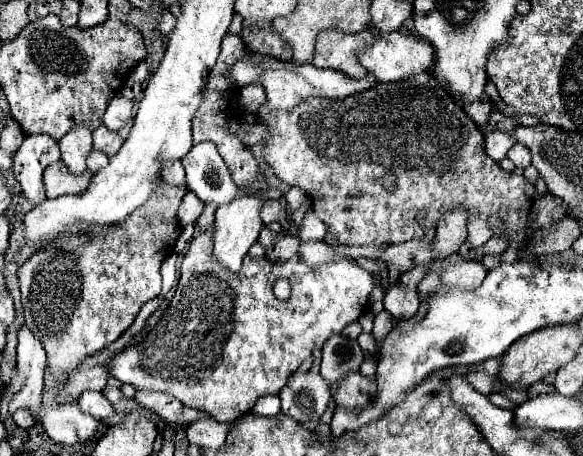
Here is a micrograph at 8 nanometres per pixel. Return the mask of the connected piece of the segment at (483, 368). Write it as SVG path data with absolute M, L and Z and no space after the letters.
M489 358L477 366L465 376L467 382L481 394L489 396L493 392L501 390L501 376L499 376L499 362L495 358Z

